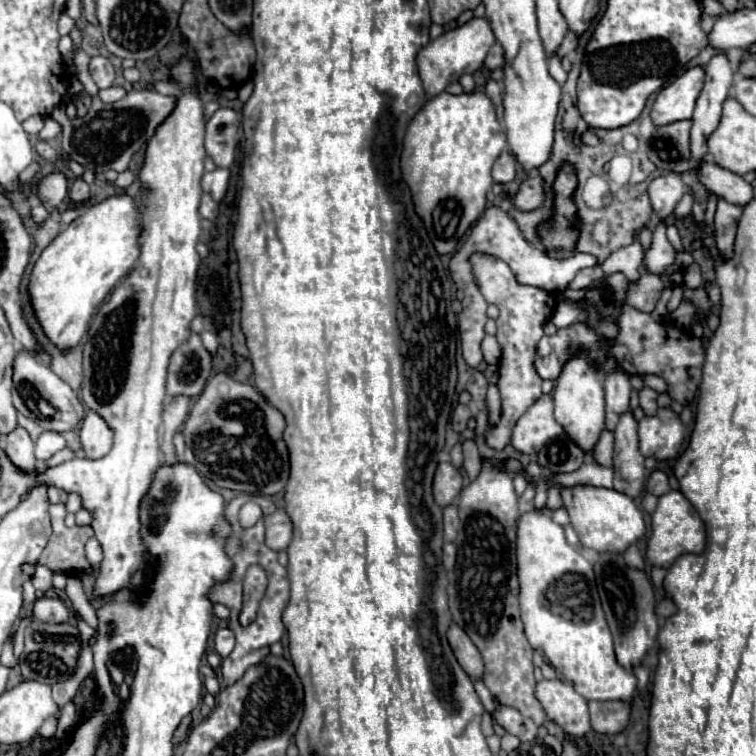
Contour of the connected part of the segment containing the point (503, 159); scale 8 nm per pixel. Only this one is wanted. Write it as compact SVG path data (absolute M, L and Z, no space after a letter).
M503 151L493 165L493 179L495 183L501 183L501 185L511 183L515 179L515 171L517 171L517 163L513 155L509 151Z

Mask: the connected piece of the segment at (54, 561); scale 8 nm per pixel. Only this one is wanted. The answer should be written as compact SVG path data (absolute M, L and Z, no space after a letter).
M51 505L51 523L53 523L53 537L49 539L45 551L41 553L39 563L47 565L51 571L73 573L69 569L85 569L91 573L91 565L85 559L85 541L93 537L91 527L65 527L65 505Z

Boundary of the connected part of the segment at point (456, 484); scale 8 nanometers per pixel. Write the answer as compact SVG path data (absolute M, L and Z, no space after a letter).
M439 463L435 481L433 481L433 497L435 497L437 505L441 505L441 507L451 505L455 501L455 497L461 493L461 487L463 487L461 471L457 467L453 467L451 463Z

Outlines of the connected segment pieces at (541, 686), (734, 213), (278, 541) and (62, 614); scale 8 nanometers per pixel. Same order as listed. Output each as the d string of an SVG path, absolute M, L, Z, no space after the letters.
M543 679L535 685L535 697L543 705L547 719L557 723L567 735L583 737L589 725L587 701L561 679Z
M719 199L715 213L715 241L723 257L733 255L733 237L737 231L737 221L741 217L741 207Z
M283 509L265 517L265 545L273 551L285 551L291 541L291 521Z
M41 597L33 605L33 615L37 621L45 623L65 623L69 619L69 609L61 599Z

